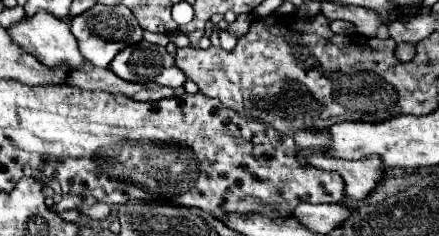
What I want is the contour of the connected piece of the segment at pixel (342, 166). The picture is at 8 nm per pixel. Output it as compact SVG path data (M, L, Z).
M320 152L308 154L306 162L310 166L318 166L324 170L334 170L346 180L346 196L352 200L368 198L384 180L382 162L372 156L370 160L342 160L342 158L326 158Z

